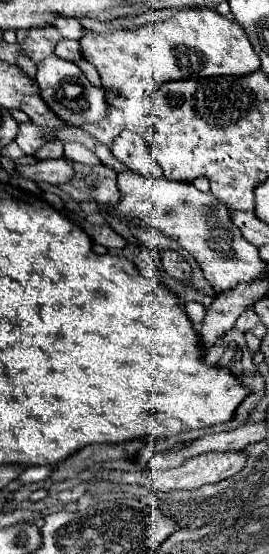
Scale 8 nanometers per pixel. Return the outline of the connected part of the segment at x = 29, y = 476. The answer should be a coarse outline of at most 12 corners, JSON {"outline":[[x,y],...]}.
{"outline":[[26,467],[18,481],[22,485],[40,483],[54,467]]}

